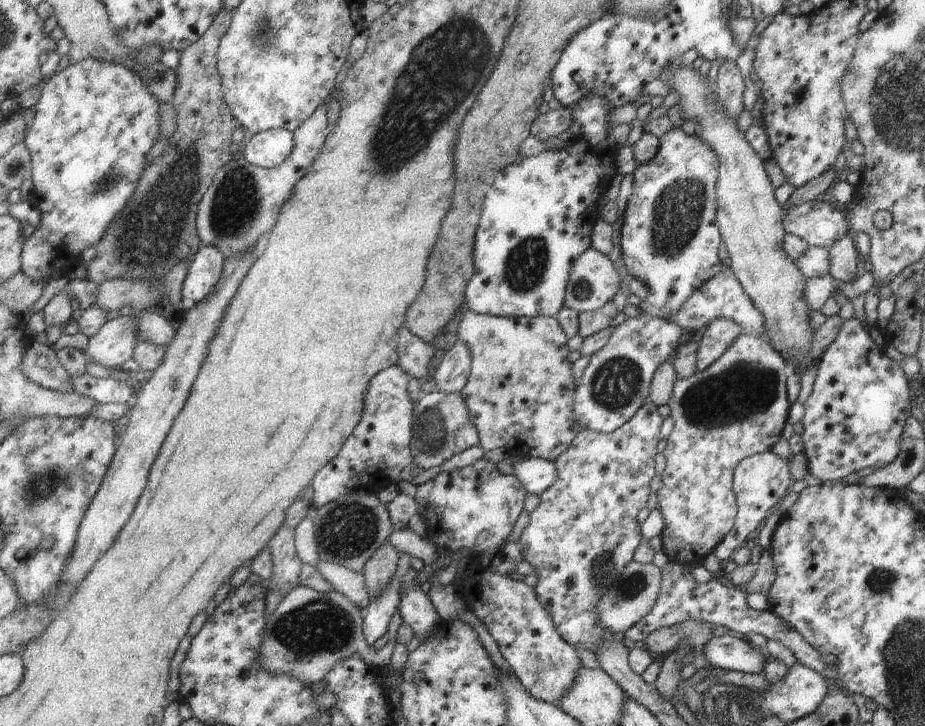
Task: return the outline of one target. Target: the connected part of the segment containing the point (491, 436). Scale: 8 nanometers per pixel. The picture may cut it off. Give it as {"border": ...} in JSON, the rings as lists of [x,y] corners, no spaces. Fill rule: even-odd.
{"border":[[[468,309],[459,320],[458,339],[463,340],[473,356],[471,376],[461,394],[467,402],[470,418],[479,430],[480,446],[485,450],[505,449],[507,455],[543,456],[555,462],[571,448],[583,430],[575,418],[577,384],[572,364],[567,361],[569,336],[556,317],[496,317]]]}

